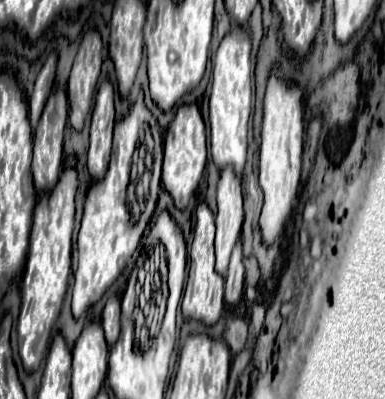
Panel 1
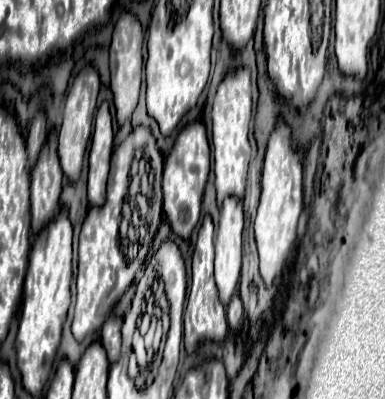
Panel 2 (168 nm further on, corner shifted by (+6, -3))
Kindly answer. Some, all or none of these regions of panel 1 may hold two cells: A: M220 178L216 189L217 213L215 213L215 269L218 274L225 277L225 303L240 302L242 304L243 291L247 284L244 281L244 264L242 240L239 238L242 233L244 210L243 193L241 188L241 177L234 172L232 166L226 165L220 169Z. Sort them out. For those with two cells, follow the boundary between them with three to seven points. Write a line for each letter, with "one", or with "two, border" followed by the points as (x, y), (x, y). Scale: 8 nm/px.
A: two, border (239, 239), (231, 250), (225, 276)

